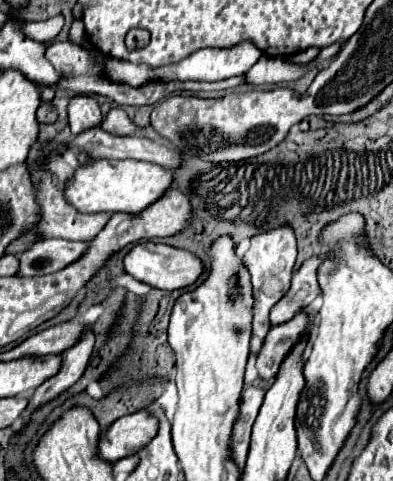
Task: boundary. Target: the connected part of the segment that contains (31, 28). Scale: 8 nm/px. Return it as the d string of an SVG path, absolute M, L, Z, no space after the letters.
M54 16L54 18L44 20L44 22L28 22L28 20L24 20L22 22L22 32L28 38L32 38L32 40L48 42L60 32L60 26L62 26L62 18L60 16Z

